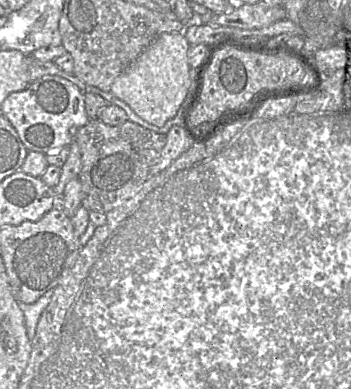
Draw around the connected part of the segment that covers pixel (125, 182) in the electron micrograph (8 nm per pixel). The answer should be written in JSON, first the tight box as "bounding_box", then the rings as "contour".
{"bounding_box":[74,119,166,213],"contour":[[[92,119],[79,128],[74,136],[81,152],[79,180],[82,183],[82,206],[88,211],[108,213],[133,197],[149,178],[150,168],[158,161],[166,144],[166,135],[148,130],[134,122],[110,126]]]}

